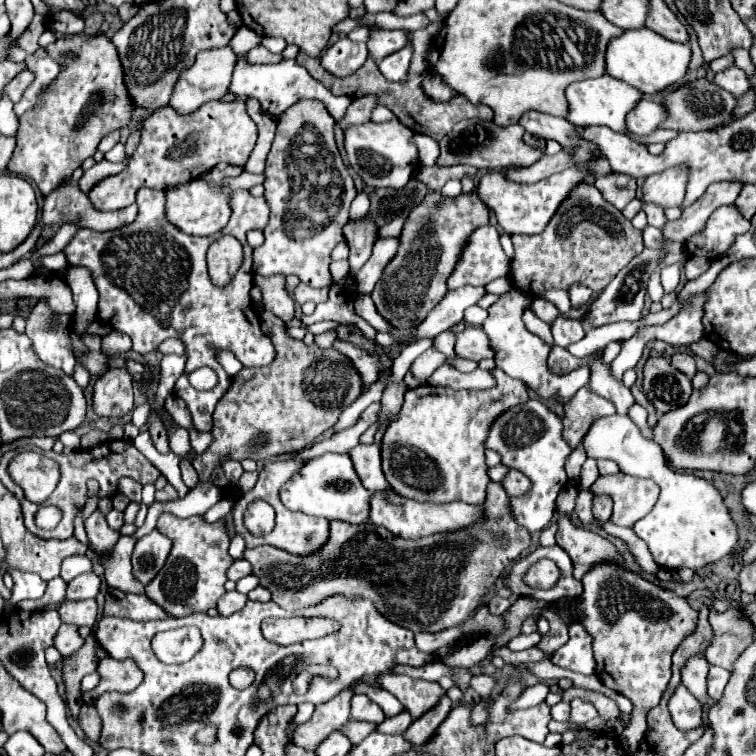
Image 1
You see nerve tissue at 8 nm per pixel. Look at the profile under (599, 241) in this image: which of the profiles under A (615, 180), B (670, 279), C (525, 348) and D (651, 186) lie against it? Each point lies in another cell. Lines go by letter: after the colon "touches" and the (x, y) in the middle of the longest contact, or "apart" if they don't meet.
A: touches (605, 198)
B: apart
C: touches (522, 291)
D: apart

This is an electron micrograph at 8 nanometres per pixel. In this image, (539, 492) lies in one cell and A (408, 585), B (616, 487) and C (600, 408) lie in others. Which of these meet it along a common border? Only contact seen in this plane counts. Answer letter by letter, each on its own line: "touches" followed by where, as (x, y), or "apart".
A: touches (515, 520)
B: apart
C: touches (564, 435)

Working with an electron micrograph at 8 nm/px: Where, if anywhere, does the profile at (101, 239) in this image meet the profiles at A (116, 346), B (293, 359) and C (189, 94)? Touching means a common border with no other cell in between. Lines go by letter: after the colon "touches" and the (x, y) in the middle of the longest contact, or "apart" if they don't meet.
A: touches (128, 336)
B: touches (271, 343)
C: apart

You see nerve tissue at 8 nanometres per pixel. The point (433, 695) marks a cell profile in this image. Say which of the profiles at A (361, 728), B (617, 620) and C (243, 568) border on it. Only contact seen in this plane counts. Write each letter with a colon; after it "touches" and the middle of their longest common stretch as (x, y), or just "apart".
A: apart
B: apart
C: apart

